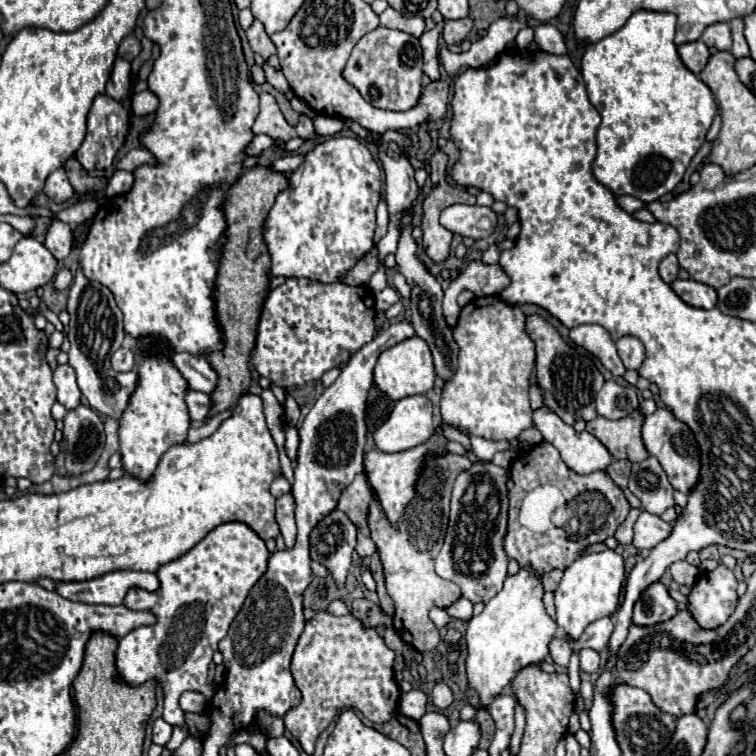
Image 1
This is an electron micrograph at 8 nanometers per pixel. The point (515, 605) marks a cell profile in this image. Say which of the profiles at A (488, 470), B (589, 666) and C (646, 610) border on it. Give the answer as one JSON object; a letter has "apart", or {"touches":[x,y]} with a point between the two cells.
{"A":{"touches":[498,591]},"B":"apart","C":"apart"}

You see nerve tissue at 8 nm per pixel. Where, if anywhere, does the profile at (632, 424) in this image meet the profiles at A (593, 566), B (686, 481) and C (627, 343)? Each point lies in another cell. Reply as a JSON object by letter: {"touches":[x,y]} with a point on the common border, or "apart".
{"A":"apart","B":{"touches":[642,437]},"C":"apart"}

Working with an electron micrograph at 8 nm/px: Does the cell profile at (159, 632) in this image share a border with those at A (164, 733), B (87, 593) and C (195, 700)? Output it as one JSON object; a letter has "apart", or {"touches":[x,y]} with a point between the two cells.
{"A":{"touches":[167,722]},"B":{"touches":[142,587]},"C":{"touches":[191,690]}}

